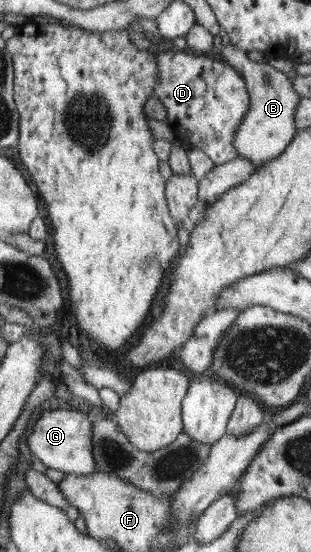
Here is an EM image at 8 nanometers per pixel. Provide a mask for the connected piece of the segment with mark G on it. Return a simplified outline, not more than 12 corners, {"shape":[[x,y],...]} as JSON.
{"shape":[[85,409],[42,411],[25,436],[45,467],[97,472]]}

